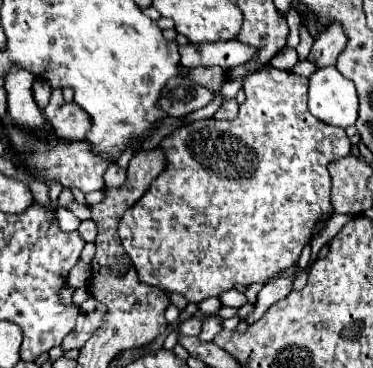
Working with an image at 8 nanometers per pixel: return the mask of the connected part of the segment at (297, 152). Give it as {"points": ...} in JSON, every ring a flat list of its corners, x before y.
{"points":[[262,69,252,73,246,81,244,81,244,93,246,93,246,101,242,103,236,119,228,119,228,121,218,121,218,119,202,119,202,121,192,121,188,125,178,127,174,133,166,135,160,141,160,149,164,151,164,171,154,179,152,187,144,193,144,197,124,213,118,226,118,235,122,247,128,251,140,281,160,287,160,289,168,289,174,293,184,295,190,303,200,303,202,299,208,297,216,297,226,289,232,289,236,285,244,285,248,287,250,283,266,283,272,275,276,275,278,271,284,271,286,267,292,267,302,253,302,247,306,245,306,241,310,239,312,227,314,223,320,219,322,213,332,213,332,205,330,205,330,175,326,165,330,161,336,161,344,155,350,153,350,139,346,137,344,129,340,127,332,127,322,123,320,119,312,117,308,111,308,79,302,75,296,75,292,71,280,71,280,69]]}

